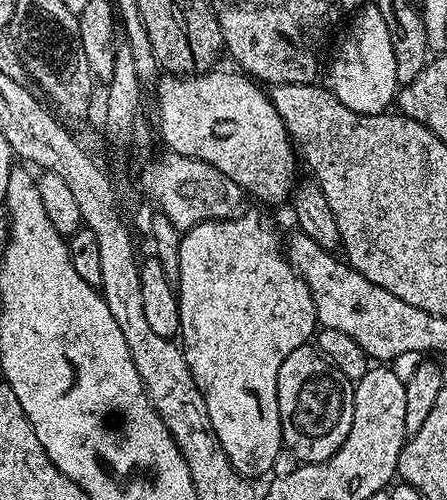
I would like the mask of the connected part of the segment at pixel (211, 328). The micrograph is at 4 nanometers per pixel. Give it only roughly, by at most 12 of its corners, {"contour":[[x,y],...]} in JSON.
{"contour":[[261,212],[189,229],[179,343],[243,477],[283,447],[279,366],[318,331]]}

